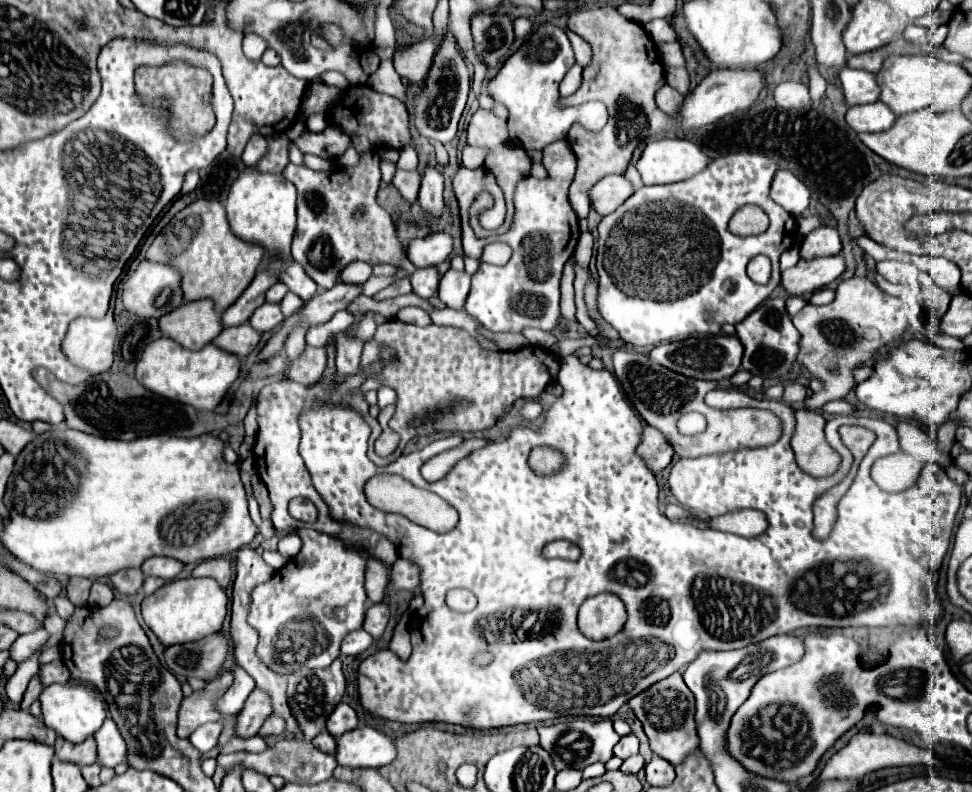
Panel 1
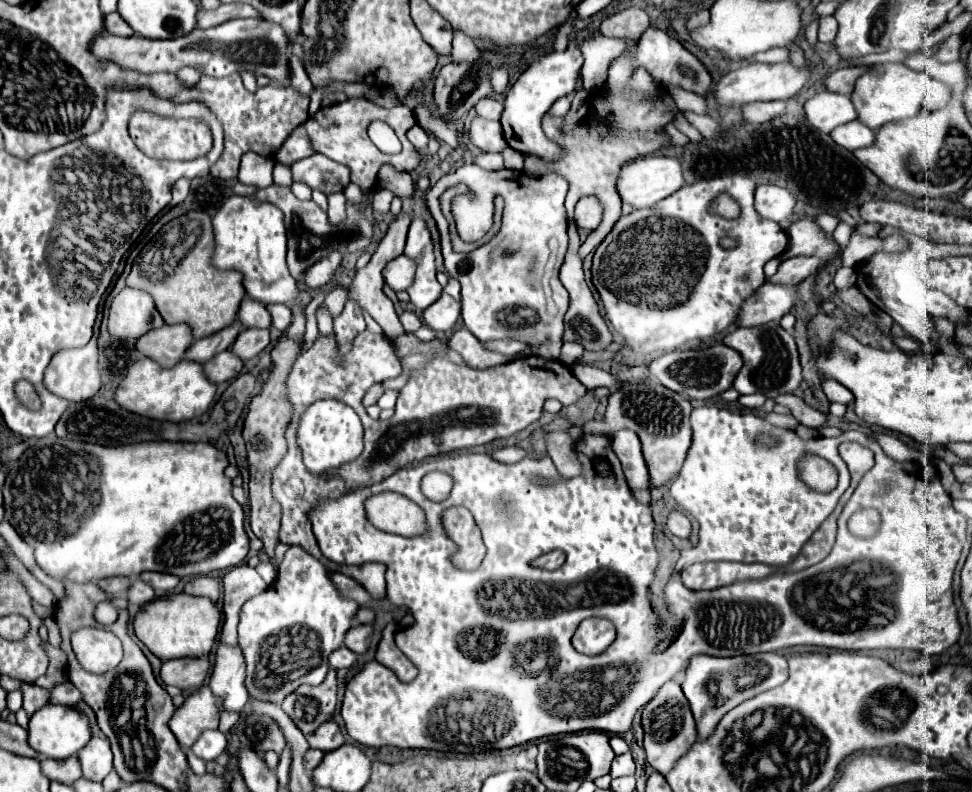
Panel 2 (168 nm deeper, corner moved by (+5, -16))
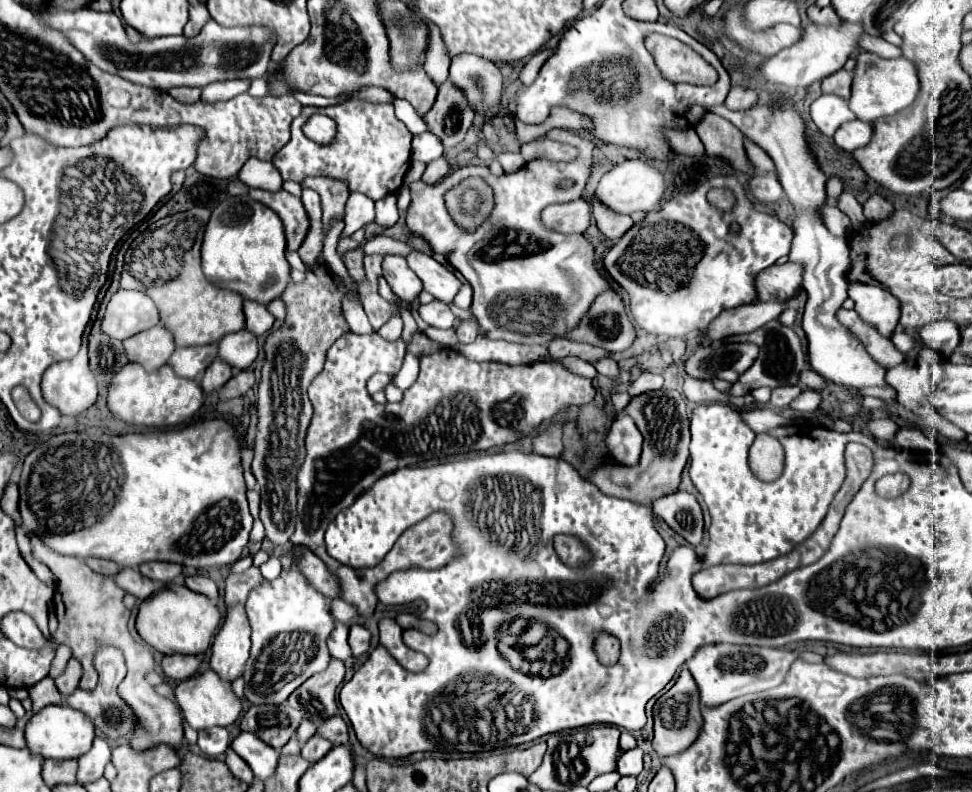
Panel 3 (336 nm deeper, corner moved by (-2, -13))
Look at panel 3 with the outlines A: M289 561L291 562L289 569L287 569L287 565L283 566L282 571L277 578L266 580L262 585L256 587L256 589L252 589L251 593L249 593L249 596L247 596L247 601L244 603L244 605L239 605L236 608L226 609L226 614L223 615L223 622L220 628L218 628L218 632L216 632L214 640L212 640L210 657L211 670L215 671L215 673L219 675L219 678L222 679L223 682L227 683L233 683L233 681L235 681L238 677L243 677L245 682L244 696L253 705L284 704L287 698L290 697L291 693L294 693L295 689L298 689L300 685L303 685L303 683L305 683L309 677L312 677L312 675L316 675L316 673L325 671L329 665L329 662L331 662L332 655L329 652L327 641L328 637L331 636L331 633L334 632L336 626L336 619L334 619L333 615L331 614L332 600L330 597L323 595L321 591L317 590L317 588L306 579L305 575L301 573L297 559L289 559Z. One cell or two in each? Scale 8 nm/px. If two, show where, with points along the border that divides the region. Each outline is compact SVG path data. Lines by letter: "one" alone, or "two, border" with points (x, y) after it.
A: two, border (244, 605), (243, 608), (251, 631), (249, 636), (251, 644), (242, 676)

